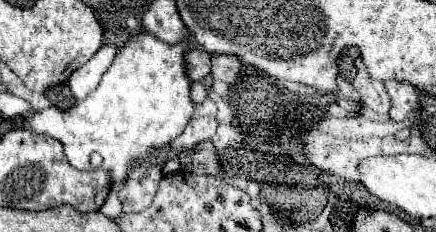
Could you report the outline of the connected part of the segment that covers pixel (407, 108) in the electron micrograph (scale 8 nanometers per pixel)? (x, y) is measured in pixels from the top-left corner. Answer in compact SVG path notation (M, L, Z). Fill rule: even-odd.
M388 80L384 82L384 88L392 100L390 118L394 122L402 122L408 116L416 116L416 110L420 110L420 92L416 92L412 84Z

